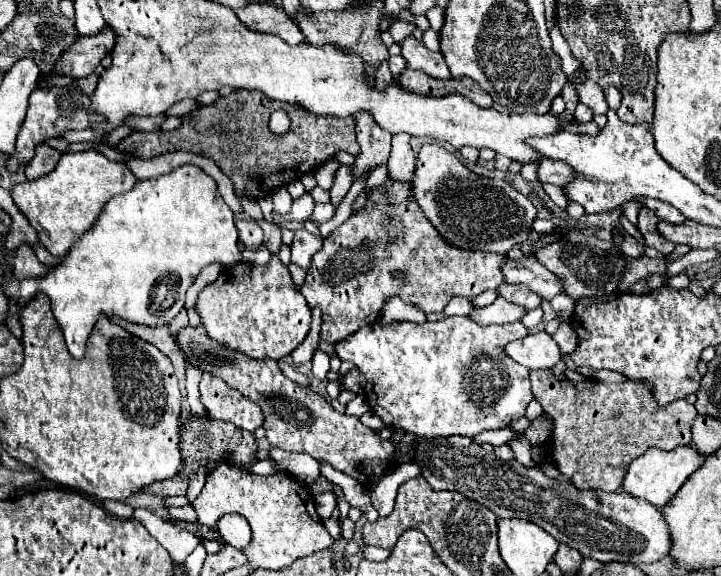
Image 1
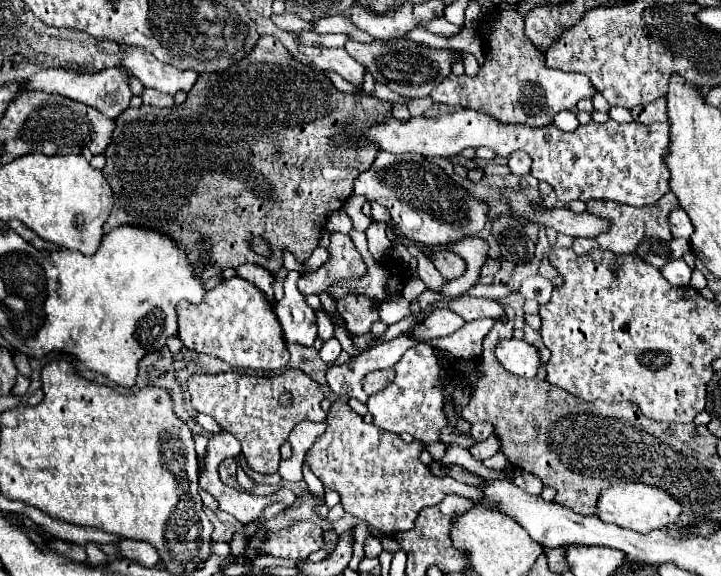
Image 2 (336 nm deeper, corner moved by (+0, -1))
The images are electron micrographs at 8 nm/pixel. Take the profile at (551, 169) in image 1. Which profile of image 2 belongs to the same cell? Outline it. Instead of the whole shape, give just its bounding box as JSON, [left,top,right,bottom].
[509,151,531,177]

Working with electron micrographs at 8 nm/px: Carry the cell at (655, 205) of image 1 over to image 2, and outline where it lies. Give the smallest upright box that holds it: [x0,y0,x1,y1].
[669,207,693,239]

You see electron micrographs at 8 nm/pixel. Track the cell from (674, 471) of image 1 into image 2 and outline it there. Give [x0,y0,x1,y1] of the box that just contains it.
[597,483,683,533]

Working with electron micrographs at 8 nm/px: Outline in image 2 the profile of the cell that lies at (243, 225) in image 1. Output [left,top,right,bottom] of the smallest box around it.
[237,265,275,299]

